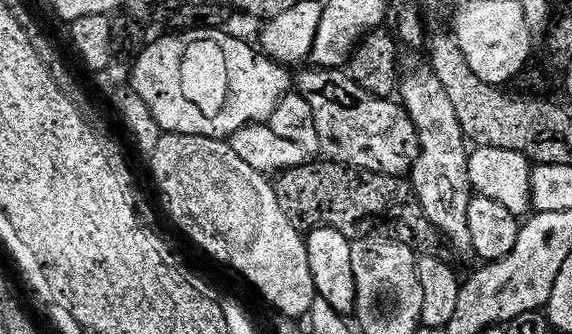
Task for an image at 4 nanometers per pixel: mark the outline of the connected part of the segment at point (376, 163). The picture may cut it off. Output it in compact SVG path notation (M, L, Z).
M311 70L300 76L299 95L310 102L310 110L314 110L314 126L318 130L320 152L331 163L343 164L346 168L359 168L362 172L376 172L379 176L407 177L416 167L416 159L420 157L420 139L414 122L408 116L403 103L389 98L383 100L371 96L362 86L355 84L343 71Z

